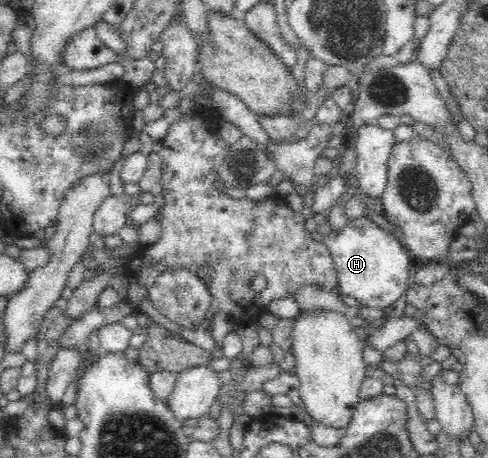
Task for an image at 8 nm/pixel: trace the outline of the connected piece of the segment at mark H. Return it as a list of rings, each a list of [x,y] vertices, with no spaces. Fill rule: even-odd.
[[[367,217],[349,221],[346,227],[336,234],[331,232],[323,238],[334,260],[339,294],[349,295],[359,305],[376,307],[386,311],[402,305],[402,297],[411,285],[411,255],[405,247],[390,233],[380,228]]]

